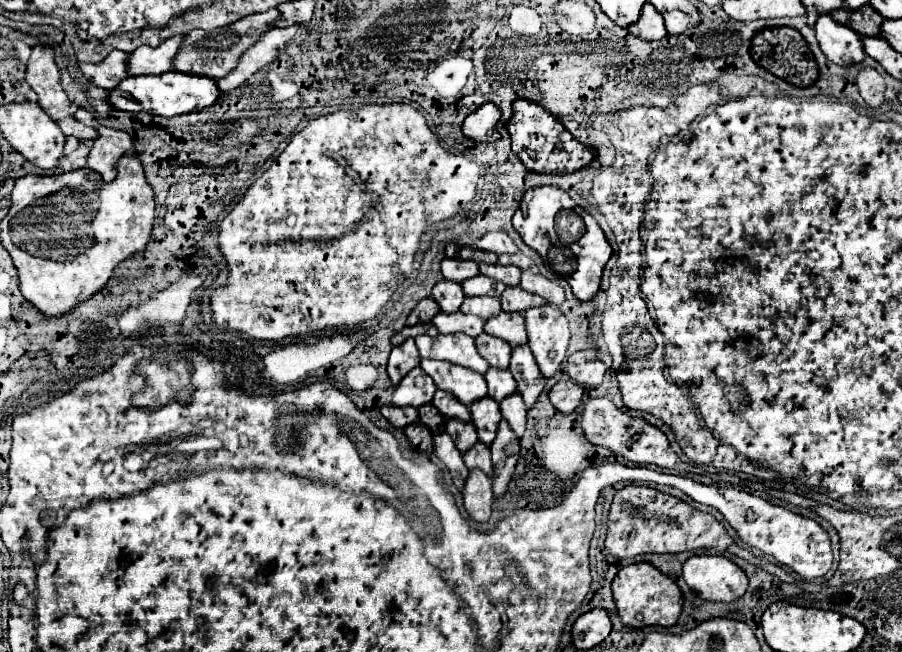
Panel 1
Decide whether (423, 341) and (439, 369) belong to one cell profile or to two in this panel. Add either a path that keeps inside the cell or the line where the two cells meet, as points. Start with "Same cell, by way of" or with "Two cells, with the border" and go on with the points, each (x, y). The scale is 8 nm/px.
Two cells, with the border (422, 359), (432, 358), (437, 360), (446, 360), (452, 362), (453, 364), (458, 364), (464, 366), (465, 368), (473, 369), (480, 375), (484, 375)

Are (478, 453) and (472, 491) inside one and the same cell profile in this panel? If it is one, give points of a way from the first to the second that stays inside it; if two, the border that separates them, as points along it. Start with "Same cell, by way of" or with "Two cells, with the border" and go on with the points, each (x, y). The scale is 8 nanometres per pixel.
Two cells, with the border (470, 471), (474, 470), (475, 468), (478, 468), (479, 470), (482, 470), (487, 476), (491, 477)

